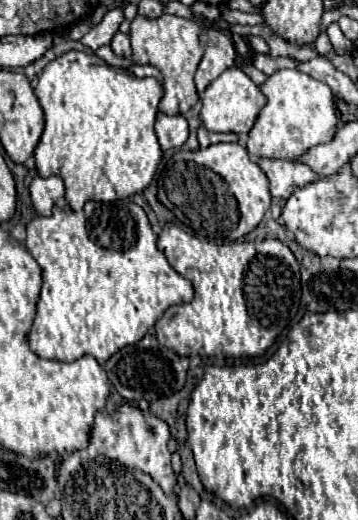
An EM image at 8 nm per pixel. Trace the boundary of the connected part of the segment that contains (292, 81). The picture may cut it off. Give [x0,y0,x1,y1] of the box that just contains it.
[245,72,339,160]

